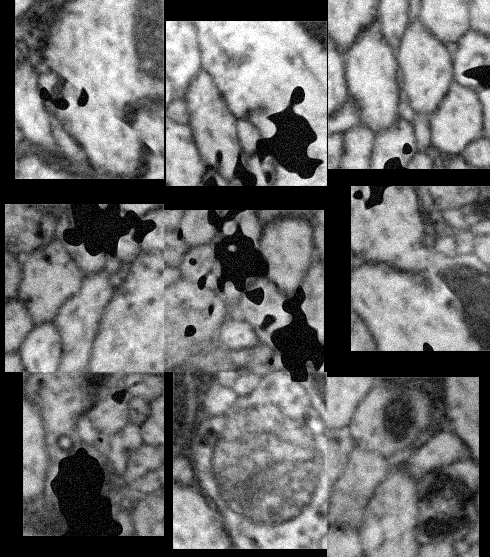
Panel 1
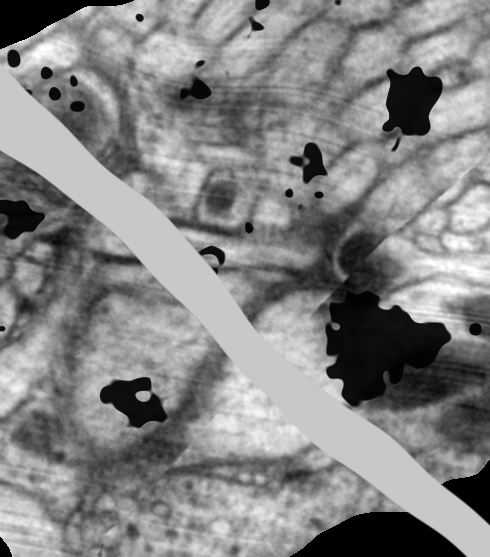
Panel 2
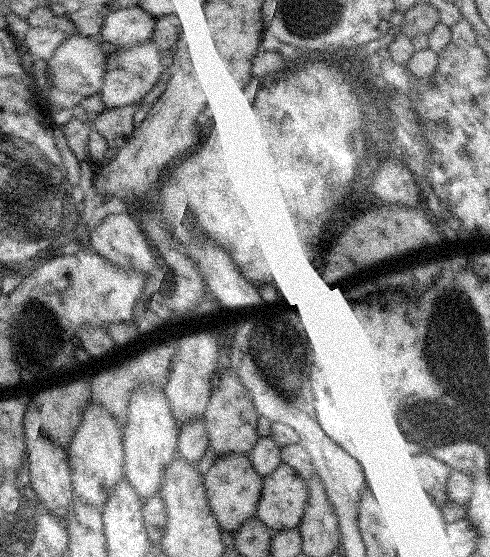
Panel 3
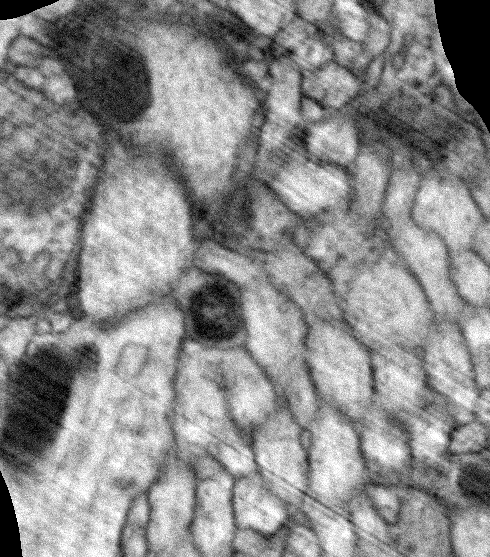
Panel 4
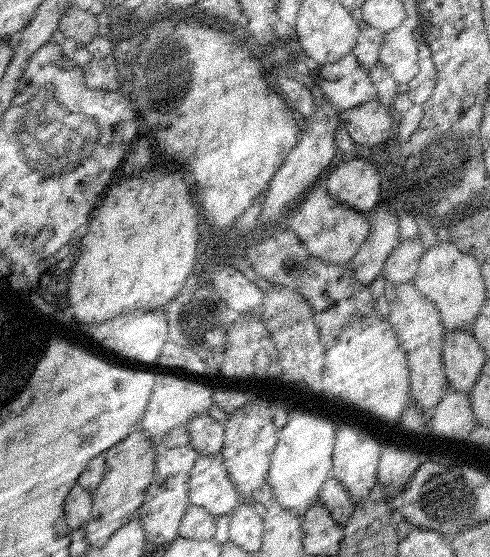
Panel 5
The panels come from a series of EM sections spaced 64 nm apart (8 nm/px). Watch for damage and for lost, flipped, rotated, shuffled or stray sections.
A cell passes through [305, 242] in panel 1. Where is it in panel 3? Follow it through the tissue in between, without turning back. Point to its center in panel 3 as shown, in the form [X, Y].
[99, 463]

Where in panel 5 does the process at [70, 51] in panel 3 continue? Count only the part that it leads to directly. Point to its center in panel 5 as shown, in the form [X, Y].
[397, 54]

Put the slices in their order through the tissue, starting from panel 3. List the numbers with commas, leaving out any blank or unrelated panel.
3, 2, 5, 4, 1

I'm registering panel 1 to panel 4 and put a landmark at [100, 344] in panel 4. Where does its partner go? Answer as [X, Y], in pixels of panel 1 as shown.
[435, 300]

